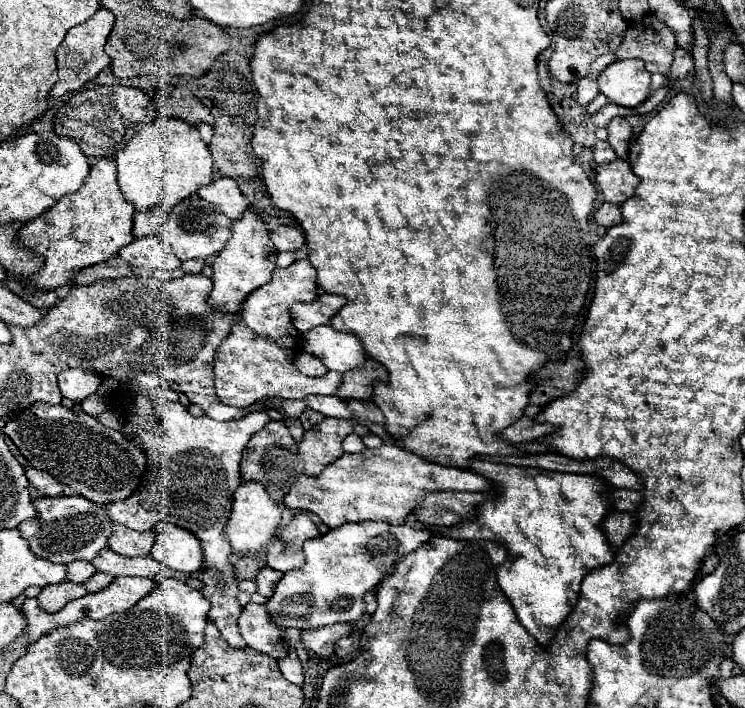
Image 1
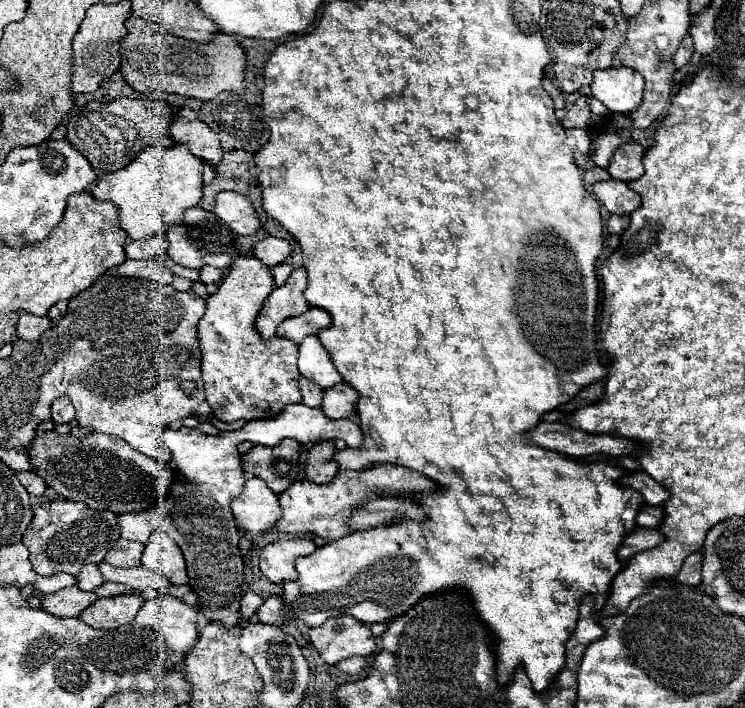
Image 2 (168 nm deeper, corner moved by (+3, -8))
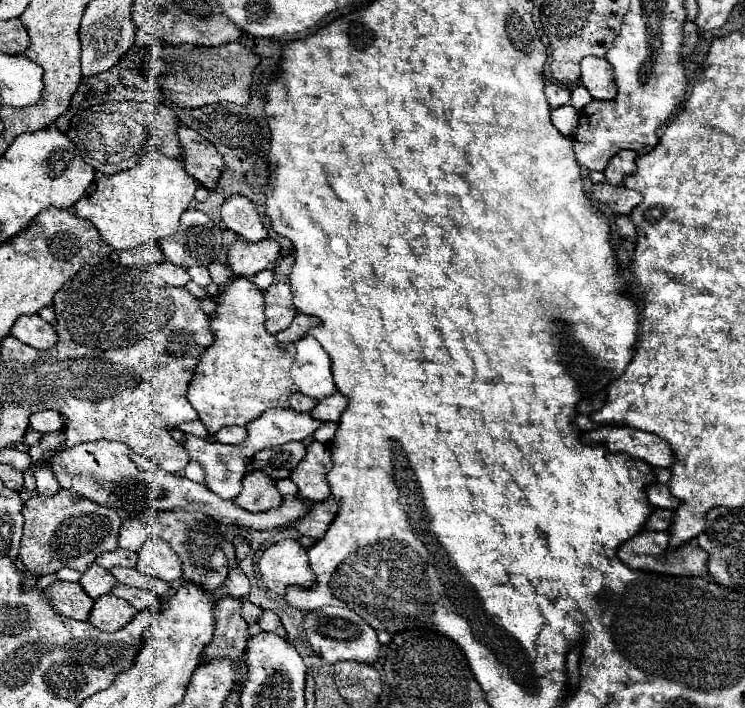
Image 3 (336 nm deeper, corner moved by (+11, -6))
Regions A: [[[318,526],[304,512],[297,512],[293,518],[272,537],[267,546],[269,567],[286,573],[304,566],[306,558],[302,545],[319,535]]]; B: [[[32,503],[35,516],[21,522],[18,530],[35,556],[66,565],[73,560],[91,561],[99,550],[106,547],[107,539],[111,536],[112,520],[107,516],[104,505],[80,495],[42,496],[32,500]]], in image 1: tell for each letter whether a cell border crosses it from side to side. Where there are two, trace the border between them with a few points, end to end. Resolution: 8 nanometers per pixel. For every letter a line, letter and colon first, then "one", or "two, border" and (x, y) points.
A: one
B: one

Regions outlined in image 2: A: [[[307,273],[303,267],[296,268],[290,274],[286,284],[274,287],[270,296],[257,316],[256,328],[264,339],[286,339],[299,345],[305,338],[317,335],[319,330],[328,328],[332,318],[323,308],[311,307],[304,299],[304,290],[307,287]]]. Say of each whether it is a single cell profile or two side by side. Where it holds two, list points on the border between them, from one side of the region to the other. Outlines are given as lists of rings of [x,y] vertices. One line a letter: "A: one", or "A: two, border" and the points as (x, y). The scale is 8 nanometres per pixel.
A: two, border (310, 307), (294, 317), (285, 319), (277, 327), (275, 331), (276, 337)

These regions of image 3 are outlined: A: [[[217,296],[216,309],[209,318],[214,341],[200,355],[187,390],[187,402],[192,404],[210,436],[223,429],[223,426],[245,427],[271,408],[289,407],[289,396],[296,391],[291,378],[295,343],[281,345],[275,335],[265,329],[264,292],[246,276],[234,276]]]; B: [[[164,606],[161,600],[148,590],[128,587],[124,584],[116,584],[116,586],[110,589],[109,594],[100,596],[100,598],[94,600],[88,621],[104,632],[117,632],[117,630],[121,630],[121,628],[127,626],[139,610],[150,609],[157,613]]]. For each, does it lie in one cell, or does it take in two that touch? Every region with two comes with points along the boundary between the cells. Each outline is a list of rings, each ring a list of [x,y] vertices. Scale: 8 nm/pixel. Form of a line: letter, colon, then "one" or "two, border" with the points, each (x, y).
A: one
B: two, border (109, 593), (121, 597), (138, 610)

